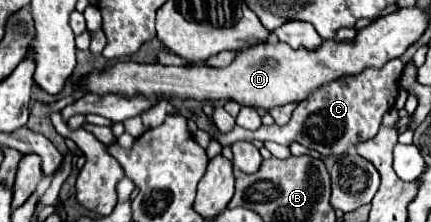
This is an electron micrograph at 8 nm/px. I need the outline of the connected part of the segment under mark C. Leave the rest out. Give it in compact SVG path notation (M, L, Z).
M391 59L381 69L365 69L359 75L343 77L329 85L319 87L319 91L313 91L309 97L305 97L297 105L291 121L285 127L275 125L275 123L261 125L255 131L235 127L227 135L217 133L217 139L221 145L229 145L235 141L253 141L253 139L275 141L281 145L299 141L307 149L315 149L327 157L339 157L339 155L351 153L359 141L367 141L377 135L383 115L395 105L395 99L399 93L401 71L403 71L403 63L399 59Z

